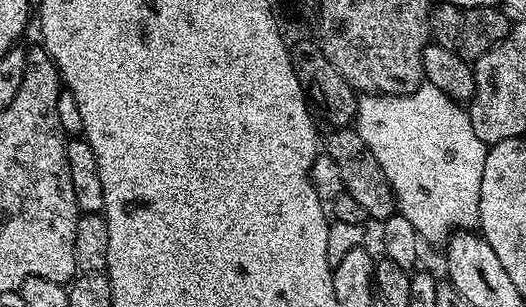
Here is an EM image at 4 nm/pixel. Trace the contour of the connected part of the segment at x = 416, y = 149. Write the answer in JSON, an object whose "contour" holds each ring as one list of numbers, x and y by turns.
{"contour":[[426,83,418,85,409,95,401,95,400,97,390,97,384,93,368,93,359,97,359,105,355,111,353,128,356,133,361,135,365,147,369,151,373,151,373,159,377,159,377,163,381,163,381,171,385,171,385,179,389,179,389,187,395,192,397,213,404,216,405,219,409,219,409,222,411,222,416,229,418,236,422,238,424,242,446,242,447,238,450,237,452,233,470,230,472,226,478,222,481,175,485,171,485,159,487,158,489,146,486,141,477,139,477,131,473,131,471,114,460,102,449,99,449,95,445,95,445,91,439,91,437,87,433,87]]}

